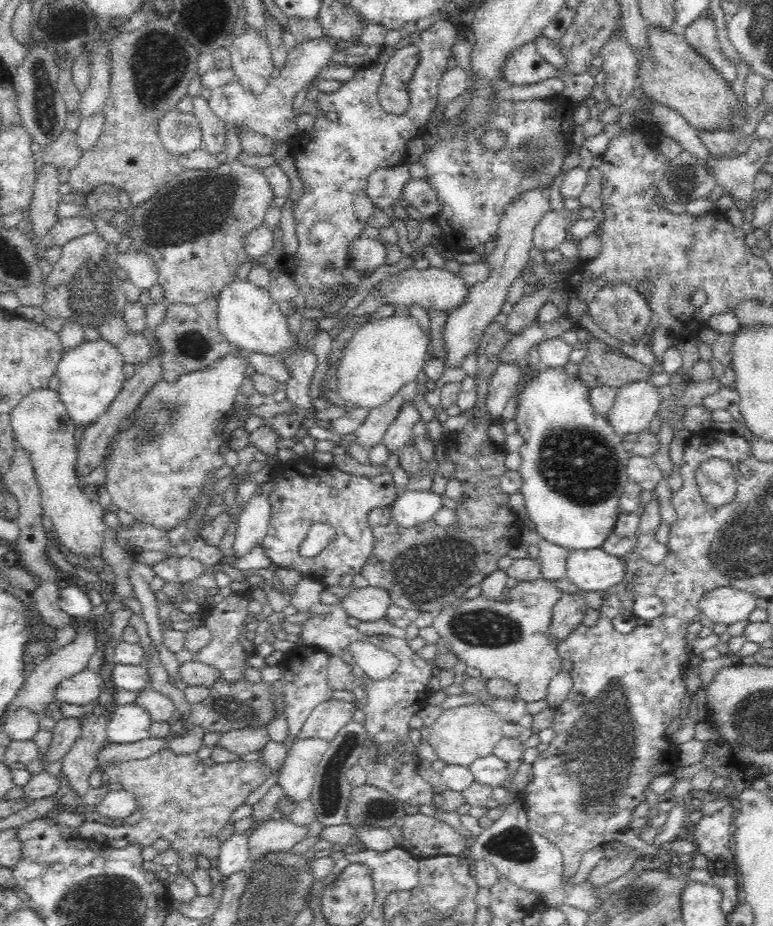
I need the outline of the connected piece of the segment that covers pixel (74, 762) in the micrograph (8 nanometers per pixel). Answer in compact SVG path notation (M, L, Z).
M83 715L79 717L82 723L82 732L78 740L73 742L72 748L62 758L62 770L70 782L70 788L85 804L86 793L91 789L88 778L94 771L96 752L102 748L107 740L107 723L98 721L96 717Z

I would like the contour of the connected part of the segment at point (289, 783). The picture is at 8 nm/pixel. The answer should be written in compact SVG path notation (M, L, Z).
M319 738L296 739L281 766L279 785L284 797L296 806L310 799L315 783L315 772L328 742Z

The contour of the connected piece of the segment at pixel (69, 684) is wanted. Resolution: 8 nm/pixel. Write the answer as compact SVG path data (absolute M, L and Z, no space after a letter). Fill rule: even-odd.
M84 670L70 679L64 680L54 692L54 701L84 706L98 699L103 680L92 670Z

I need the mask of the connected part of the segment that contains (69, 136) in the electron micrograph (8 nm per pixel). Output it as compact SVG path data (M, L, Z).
M64 128L62 136L56 142L50 143L45 151L35 149L35 160L39 163L53 162L70 172L77 167L84 152L77 146L77 142L76 135L70 132L68 128Z

